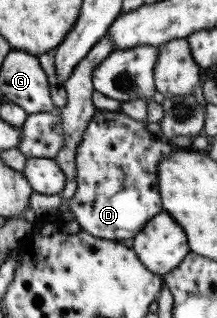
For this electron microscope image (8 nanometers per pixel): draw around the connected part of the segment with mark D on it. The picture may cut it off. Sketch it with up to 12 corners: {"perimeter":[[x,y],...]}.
{"perimeter":[[96,110],[67,200],[79,229],[132,239],[163,211],[145,123]]}

